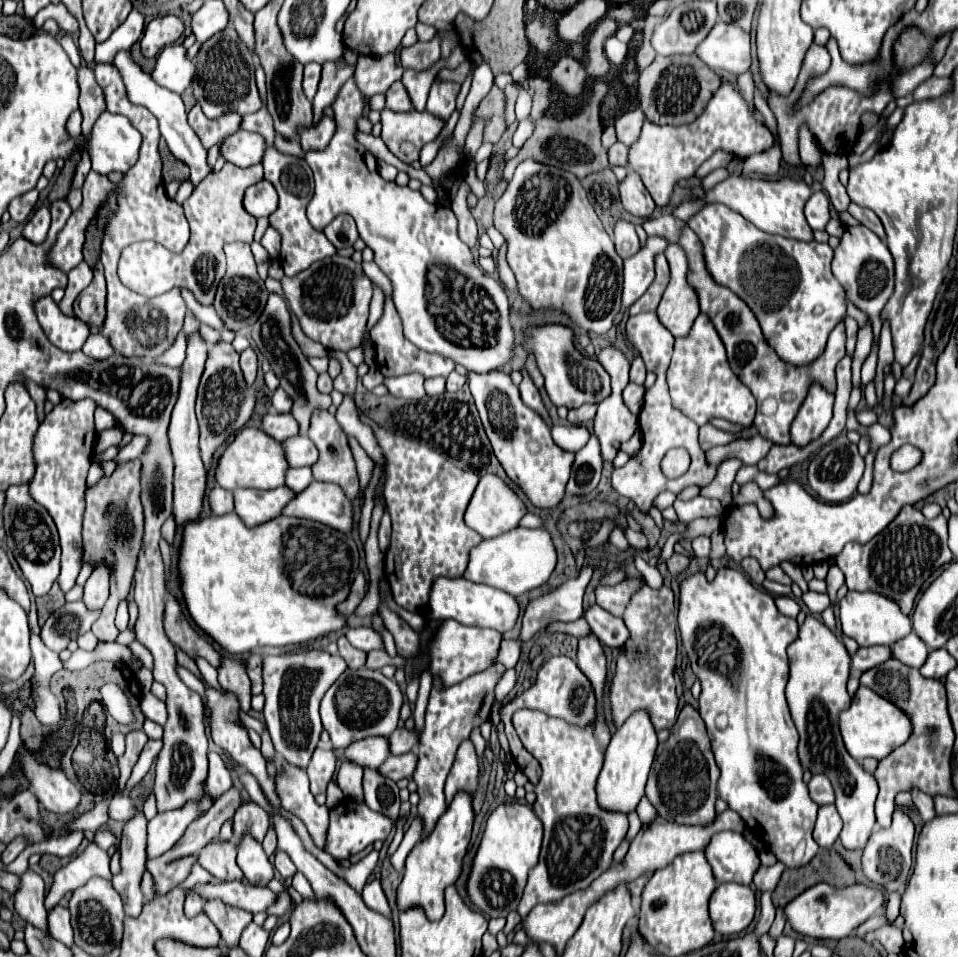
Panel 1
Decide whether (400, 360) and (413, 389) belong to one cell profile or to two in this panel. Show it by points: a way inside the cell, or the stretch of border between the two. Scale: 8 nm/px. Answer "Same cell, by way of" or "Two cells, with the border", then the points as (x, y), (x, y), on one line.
Two cells, with the border (385, 377), (396, 377), (403, 376), (406, 374), (412, 374)

